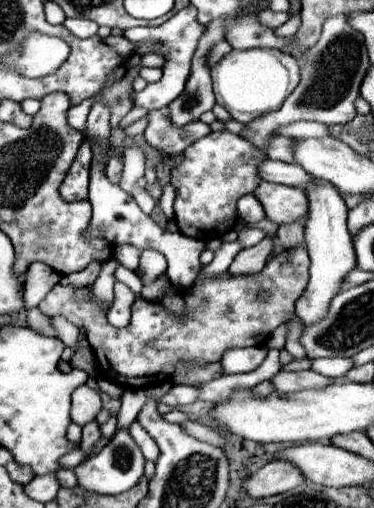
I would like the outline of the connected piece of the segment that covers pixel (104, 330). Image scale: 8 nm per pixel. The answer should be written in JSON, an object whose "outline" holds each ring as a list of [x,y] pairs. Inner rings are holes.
{"outline":[[[293,247],[271,257],[261,273],[233,277],[223,273],[219,277],[207,279],[195,285],[187,295],[187,319],[181,323],[177,317],[167,313],[167,309],[155,301],[137,299],[133,303],[133,317],[125,329],[115,329],[107,323],[107,317],[99,305],[89,297],[87,301],[73,299],[73,287],[57,283],[47,297],[39,303],[43,315],[63,315],[77,327],[87,329],[89,345],[93,347],[97,361],[103,369],[113,371],[123,387],[141,389],[143,385],[159,385],[167,381],[179,361],[191,363],[215,363],[227,349],[263,345],[271,331],[289,317],[295,317],[295,301],[301,297],[309,283],[309,255],[305,247]],[[259,293],[269,293],[269,297],[259,299]]]}

